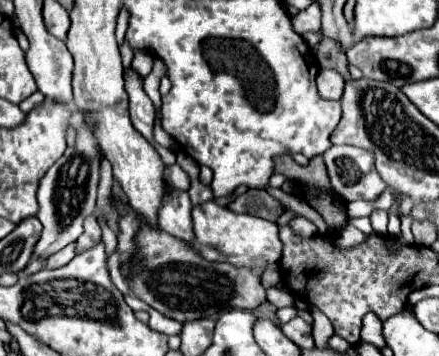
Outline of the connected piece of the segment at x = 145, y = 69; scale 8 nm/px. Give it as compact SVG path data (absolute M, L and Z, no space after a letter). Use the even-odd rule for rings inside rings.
M134 50L134 57L131 63L133 69L144 79L152 70L153 56L142 50Z

